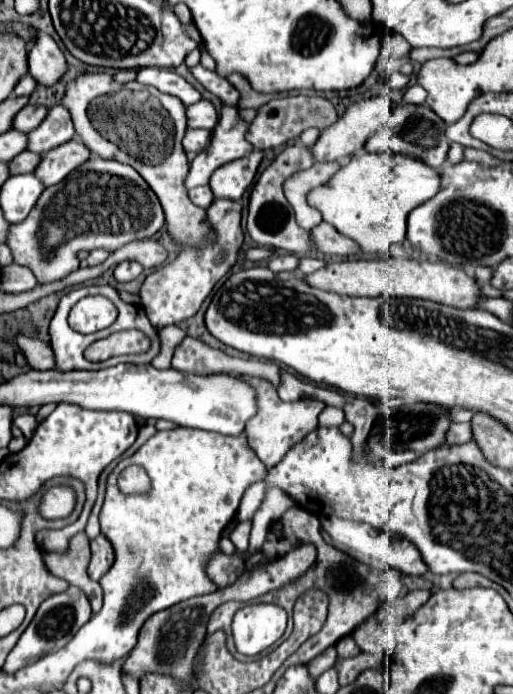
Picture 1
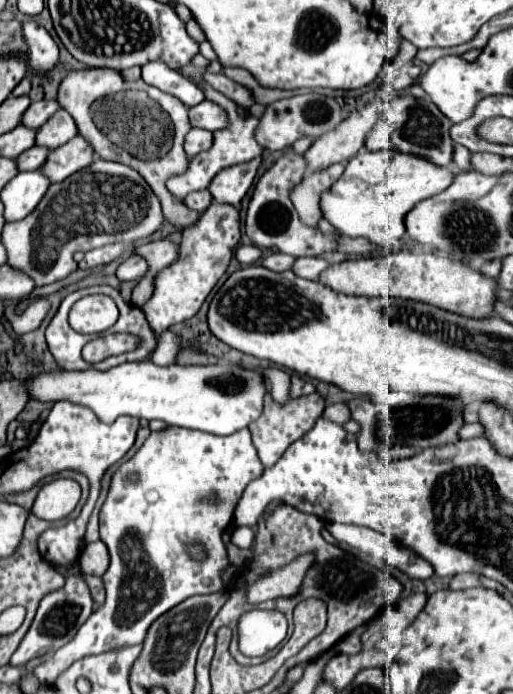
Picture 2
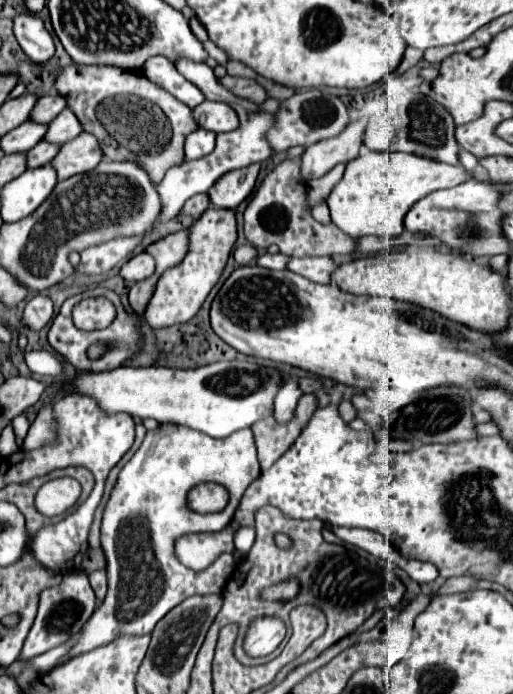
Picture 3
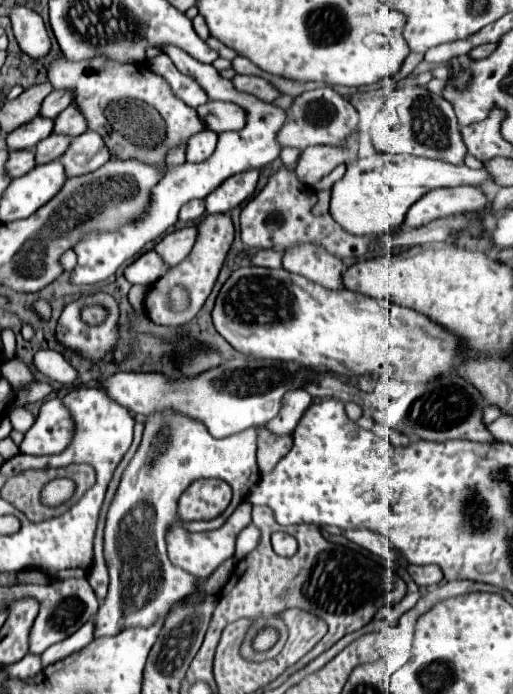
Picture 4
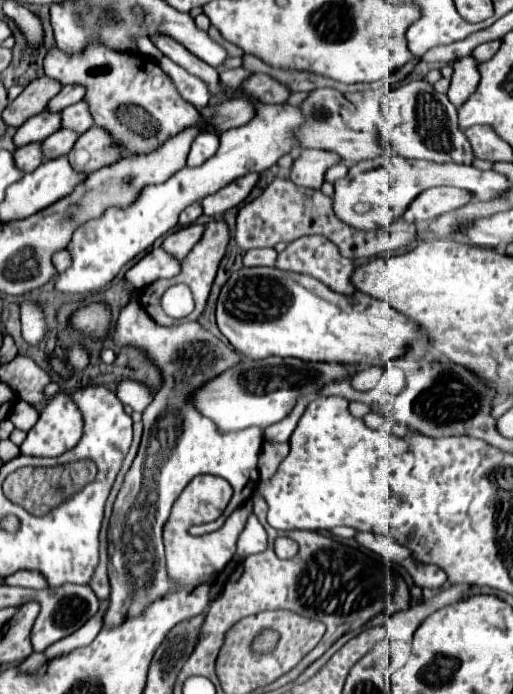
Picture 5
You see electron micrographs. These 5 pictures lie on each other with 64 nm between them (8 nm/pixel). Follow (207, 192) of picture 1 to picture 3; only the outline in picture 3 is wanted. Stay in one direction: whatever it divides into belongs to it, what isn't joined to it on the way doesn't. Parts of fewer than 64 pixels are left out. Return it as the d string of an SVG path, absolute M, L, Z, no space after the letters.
M196 194L192 198L188 198L188 202L182 208L184 216L192 216L192 218L200 218L202 212L210 206L210 198L208 194Z

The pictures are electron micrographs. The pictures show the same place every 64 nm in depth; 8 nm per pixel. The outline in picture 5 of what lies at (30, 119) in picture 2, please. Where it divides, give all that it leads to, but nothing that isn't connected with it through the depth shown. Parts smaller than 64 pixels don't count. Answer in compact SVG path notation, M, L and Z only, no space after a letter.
M64 86L58 94L56 94L56 98L52 98L52 102L48 102L48 106L46 106L46 110L52 110L52 112L56 112L56 110L64 110L66 106L70 106L70 104L74 104L74 102L80 102L84 98L84 88L82 86Z

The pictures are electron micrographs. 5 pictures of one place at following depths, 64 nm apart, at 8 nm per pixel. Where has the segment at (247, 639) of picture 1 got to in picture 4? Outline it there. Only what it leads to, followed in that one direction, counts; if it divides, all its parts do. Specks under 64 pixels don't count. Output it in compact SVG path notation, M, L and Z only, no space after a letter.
M262 628L262 630L256 634L256 638L252 640L252 648L254 648L256 652L266 652L266 650L270 650L276 642L278 642L278 632L276 632L274 628Z

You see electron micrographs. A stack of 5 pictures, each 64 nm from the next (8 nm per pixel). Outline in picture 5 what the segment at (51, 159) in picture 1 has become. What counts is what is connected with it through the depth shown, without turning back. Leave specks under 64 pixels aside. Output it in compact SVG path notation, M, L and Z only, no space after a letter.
M96 126L80 134L76 146L68 152L68 162L72 162L72 168L82 174L96 172L108 164L114 164L118 158L122 158L122 150L112 144L112 136L106 130Z

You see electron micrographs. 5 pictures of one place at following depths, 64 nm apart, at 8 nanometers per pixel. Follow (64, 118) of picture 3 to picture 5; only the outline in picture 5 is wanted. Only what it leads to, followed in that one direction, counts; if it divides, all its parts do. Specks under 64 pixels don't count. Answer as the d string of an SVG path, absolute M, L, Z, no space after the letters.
M76 102L76 104L68 106L68 108L64 108L64 112L60 116L62 116L60 128L76 130L78 134L84 134L90 126L94 126L86 102Z

